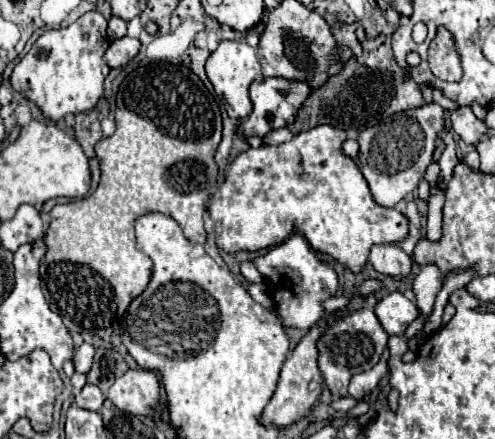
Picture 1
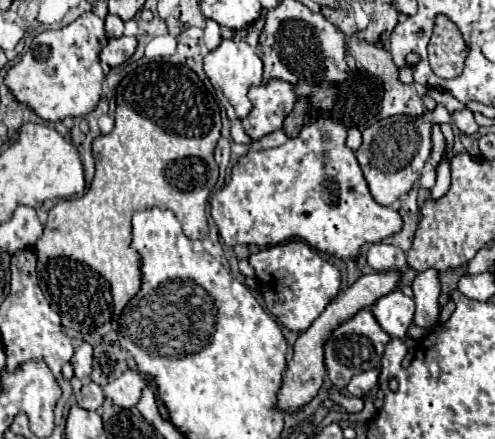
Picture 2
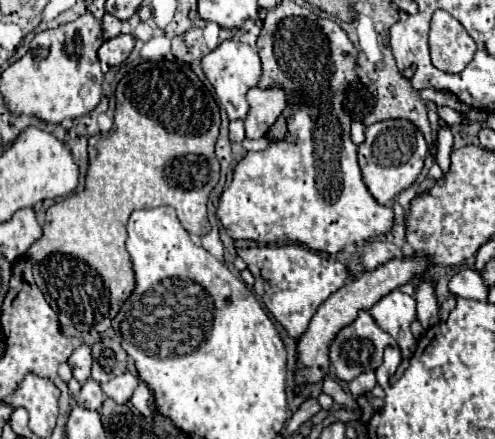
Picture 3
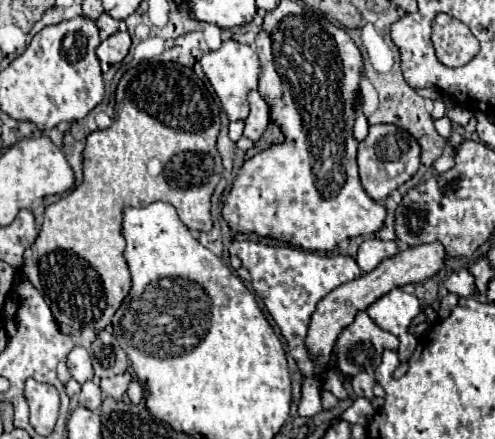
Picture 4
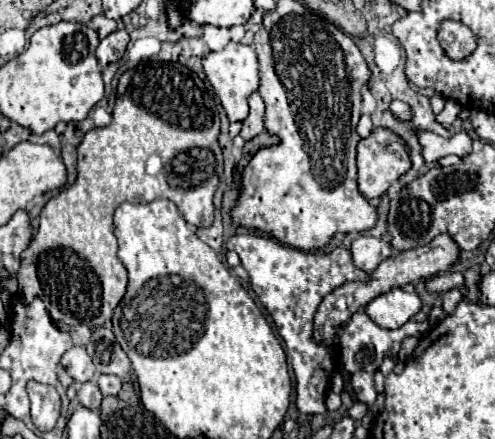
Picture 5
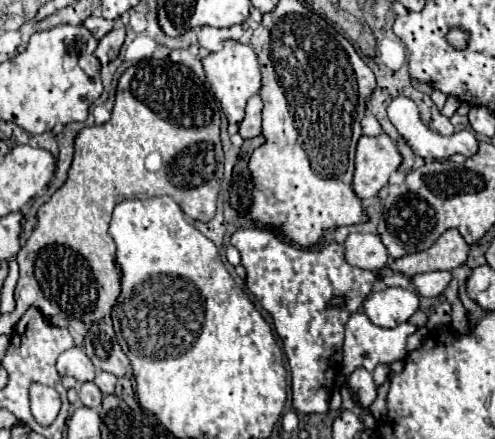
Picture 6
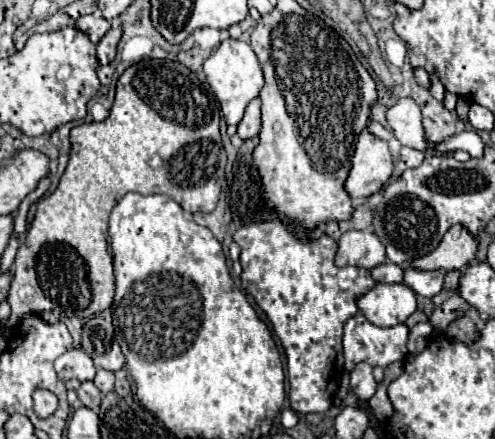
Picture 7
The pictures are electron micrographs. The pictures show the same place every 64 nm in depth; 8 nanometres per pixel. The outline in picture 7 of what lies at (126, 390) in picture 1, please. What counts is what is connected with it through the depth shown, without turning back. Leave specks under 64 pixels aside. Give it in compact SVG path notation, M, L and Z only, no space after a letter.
M100 368L92 382L96 384L96 388L100 388L102 394L108 394L110 390L114 390L114 372L108 372L108 370Z

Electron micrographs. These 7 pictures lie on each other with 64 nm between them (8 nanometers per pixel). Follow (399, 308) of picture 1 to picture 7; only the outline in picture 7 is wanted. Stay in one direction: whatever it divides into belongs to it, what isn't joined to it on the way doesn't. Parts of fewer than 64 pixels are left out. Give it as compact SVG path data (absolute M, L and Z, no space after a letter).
M376 282L374 288L356 298L356 306L372 324L396 326L416 310L416 294L406 284Z

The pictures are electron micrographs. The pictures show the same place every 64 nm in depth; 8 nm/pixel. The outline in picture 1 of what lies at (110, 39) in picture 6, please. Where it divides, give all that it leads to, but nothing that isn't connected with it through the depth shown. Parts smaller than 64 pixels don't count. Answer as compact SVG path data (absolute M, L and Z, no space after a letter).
M124 36L118 40L112 40L108 50L104 52L104 60L110 68L120 68L124 64L128 64L140 50L140 40Z

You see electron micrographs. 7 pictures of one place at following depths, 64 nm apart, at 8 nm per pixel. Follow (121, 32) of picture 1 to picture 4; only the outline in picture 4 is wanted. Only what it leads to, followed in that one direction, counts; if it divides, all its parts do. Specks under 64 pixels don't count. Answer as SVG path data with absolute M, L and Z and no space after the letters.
M102 14L94 24L96 24L98 30L100 30L100 38L106 40L108 36L112 36L112 34L118 30L118 24L120 24L120 22L114 20L114 18L110 18L108 14Z

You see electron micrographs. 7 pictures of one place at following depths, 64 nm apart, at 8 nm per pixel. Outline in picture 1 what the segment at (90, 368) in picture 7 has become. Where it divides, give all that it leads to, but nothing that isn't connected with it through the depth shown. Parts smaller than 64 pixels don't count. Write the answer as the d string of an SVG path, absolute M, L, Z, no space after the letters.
M86 342L76 350L76 354L74 354L74 358L72 358L72 362L74 362L74 366L76 366L76 372L86 374L86 372L90 370L94 352L96 352L94 346L92 346L92 344L86 344Z

